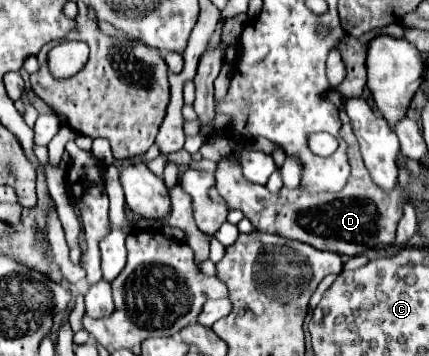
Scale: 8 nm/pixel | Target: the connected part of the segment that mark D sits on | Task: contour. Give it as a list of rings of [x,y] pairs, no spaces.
[[[351,125],[341,127],[341,137],[347,141],[349,161],[351,161],[351,177],[343,191],[339,193],[321,193],[309,195],[301,189],[281,189],[279,193],[269,193],[267,187],[249,183],[241,173],[241,163],[235,155],[225,155],[217,161],[215,169],[215,187],[219,195],[227,201],[229,209],[241,209],[245,217],[253,223],[257,231],[277,233],[287,239],[297,239],[317,249],[327,249],[339,255],[363,255],[371,251],[379,243],[391,243],[395,239],[397,223],[403,215],[401,209],[401,187],[397,185],[391,193],[383,193],[365,171],[361,163],[361,153],[357,147],[357,139],[351,131]]]

